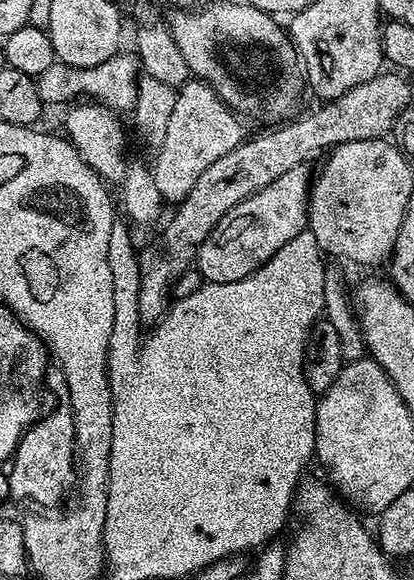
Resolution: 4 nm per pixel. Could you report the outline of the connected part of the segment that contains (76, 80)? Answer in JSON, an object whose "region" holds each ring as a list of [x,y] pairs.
{"region":[[[117,52],[114,56],[110,56],[110,60],[102,60],[102,64],[97,66],[71,66],[59,60],[55,61],[50,68],[46,68],[46,72],[35,75],[38,96],[49,107],[56,106],[59,102],[71,103],[83,96],[85,99],[100,103],[108,110],[131,111],[138,100],[142,67],[135,53],[124,53]]]}

